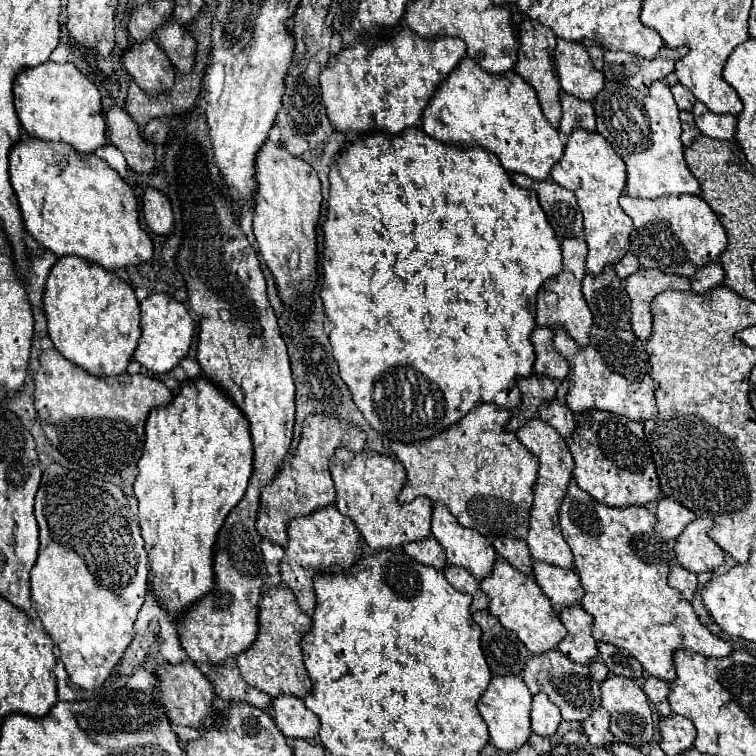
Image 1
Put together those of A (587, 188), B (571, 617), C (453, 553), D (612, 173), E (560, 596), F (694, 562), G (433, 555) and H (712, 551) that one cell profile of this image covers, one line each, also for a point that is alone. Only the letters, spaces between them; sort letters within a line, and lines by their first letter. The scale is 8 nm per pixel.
A D
B
C
E
F H
G

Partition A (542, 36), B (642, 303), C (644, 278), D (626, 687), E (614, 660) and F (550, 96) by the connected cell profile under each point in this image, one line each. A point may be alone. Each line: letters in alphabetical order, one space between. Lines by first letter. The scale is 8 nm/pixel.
A F
B C
D
E

